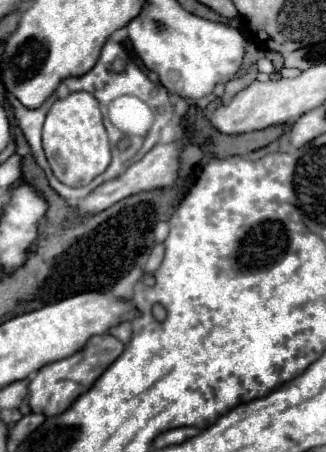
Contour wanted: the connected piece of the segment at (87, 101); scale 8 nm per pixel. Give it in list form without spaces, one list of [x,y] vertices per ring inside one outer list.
[[[74,92],[56,100],[46,114],[44,106],[34,112],[34,120],[42,124],[42,150],[48,158],[50,172],[66,186],[86,186],[110,164],[110,140],[102,124],[100,102],[90,92]]]

